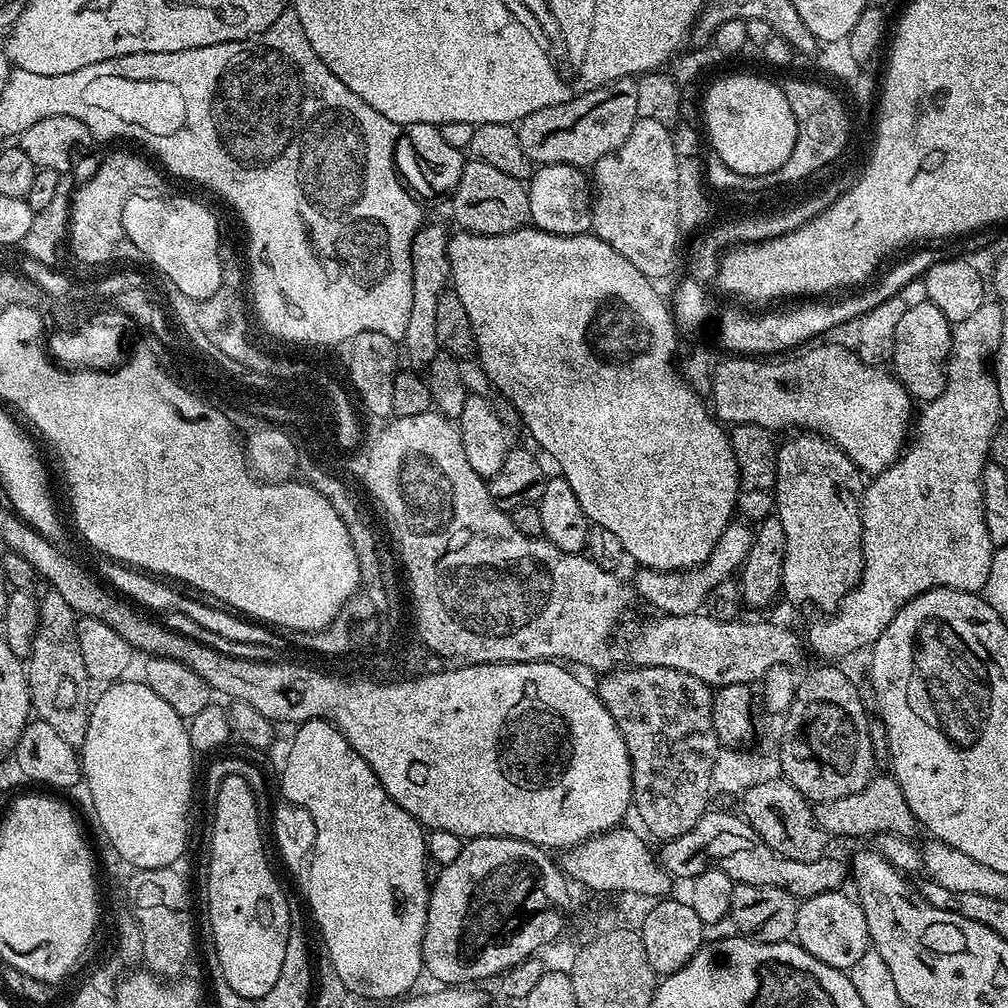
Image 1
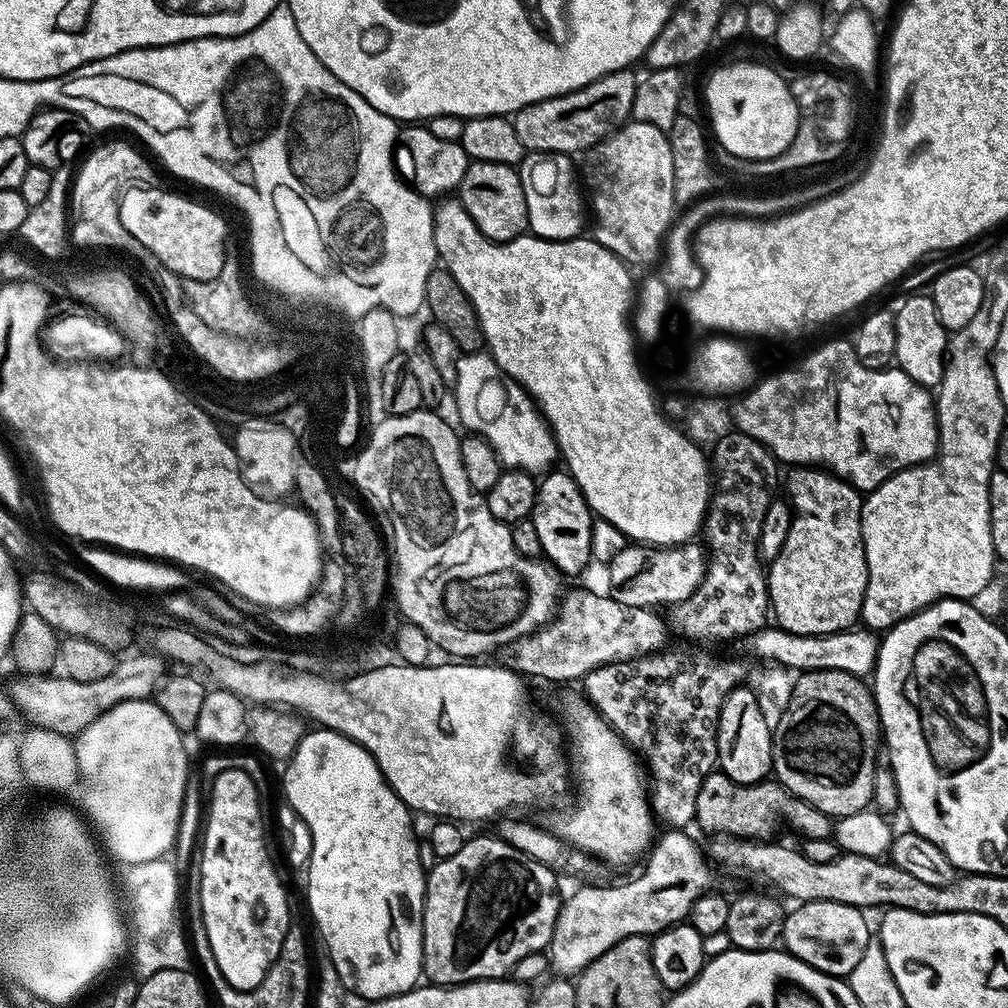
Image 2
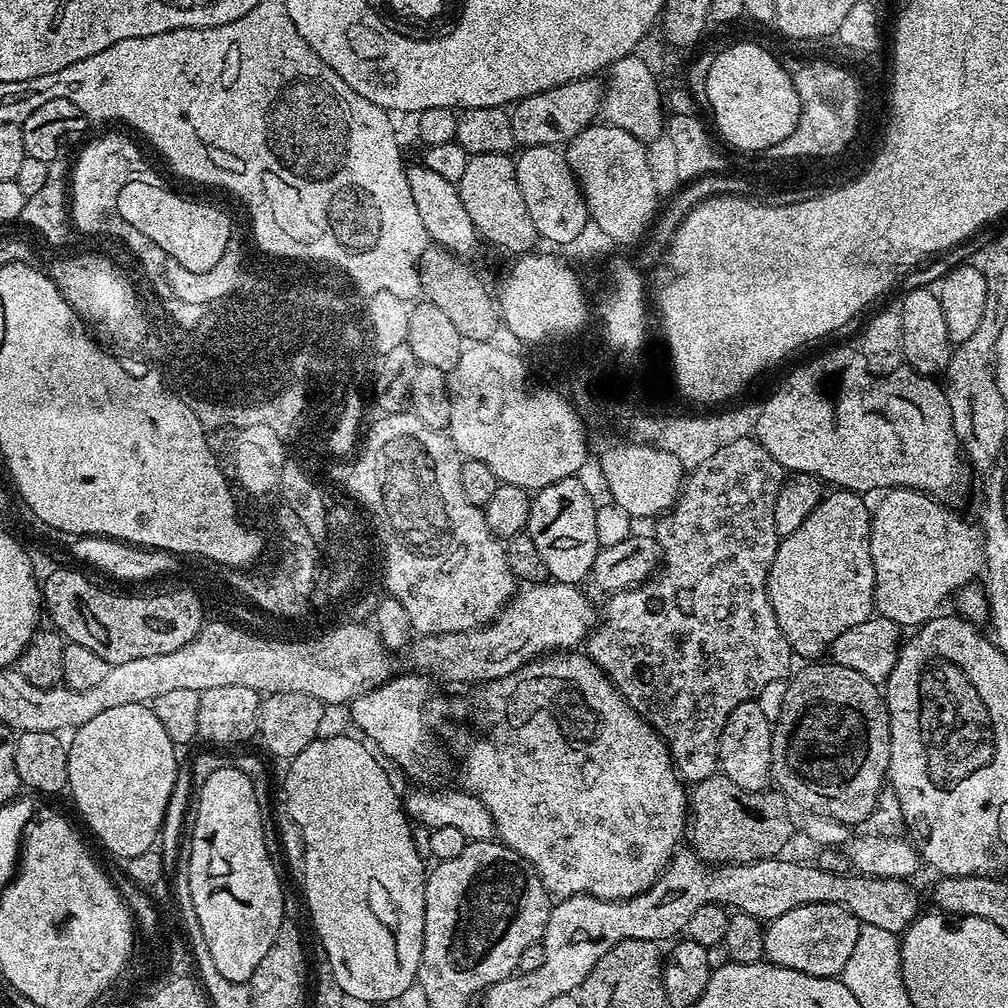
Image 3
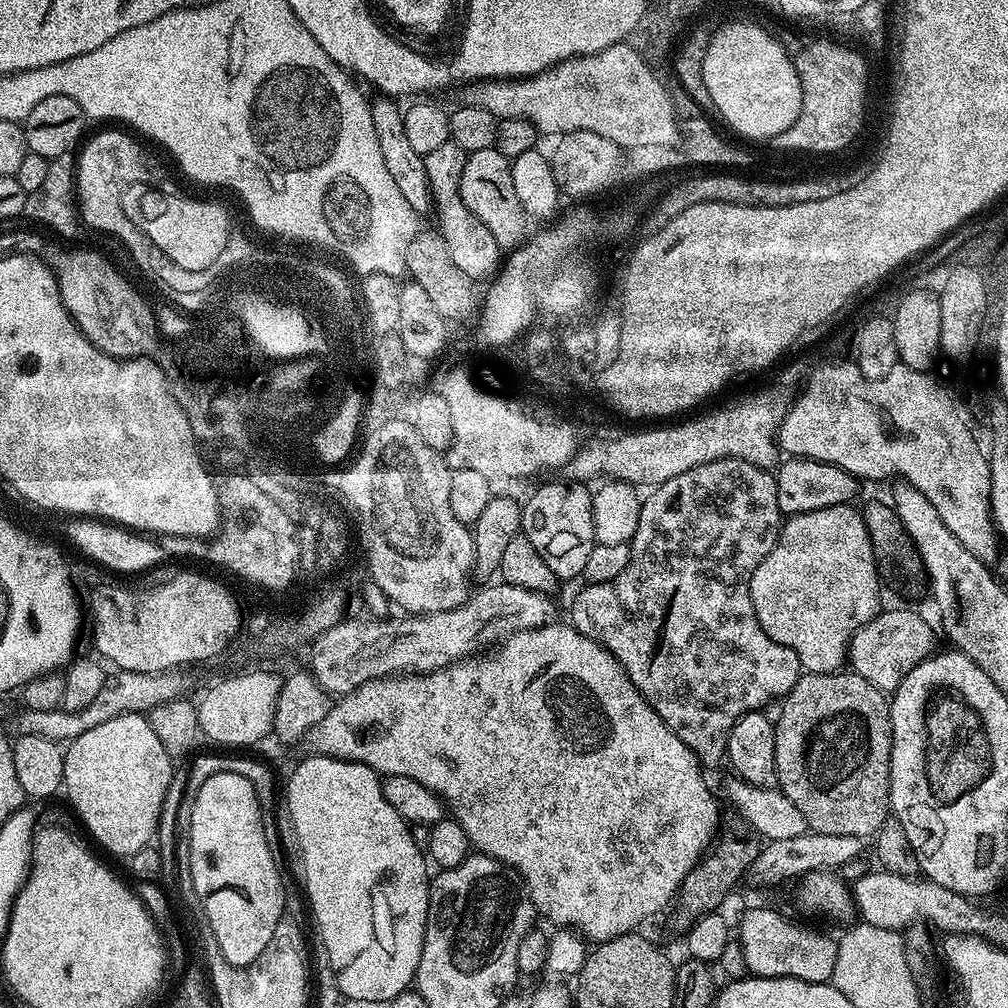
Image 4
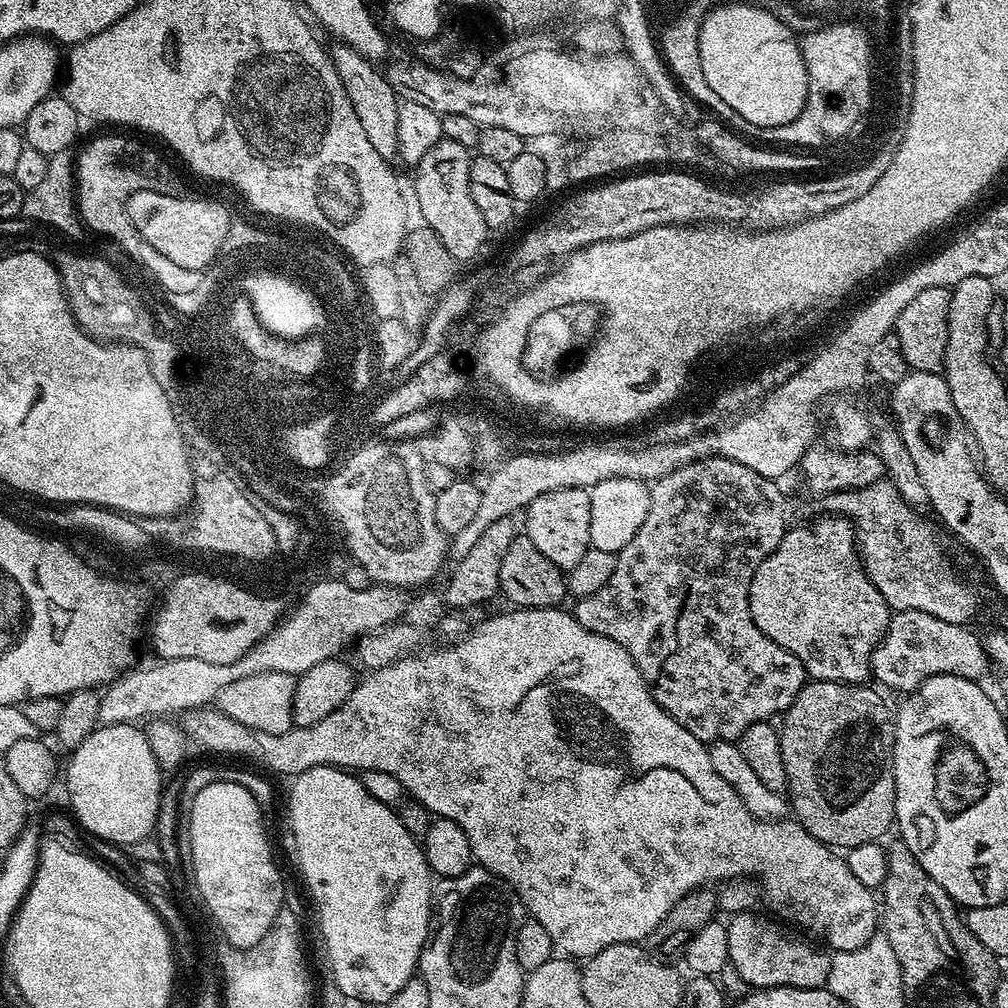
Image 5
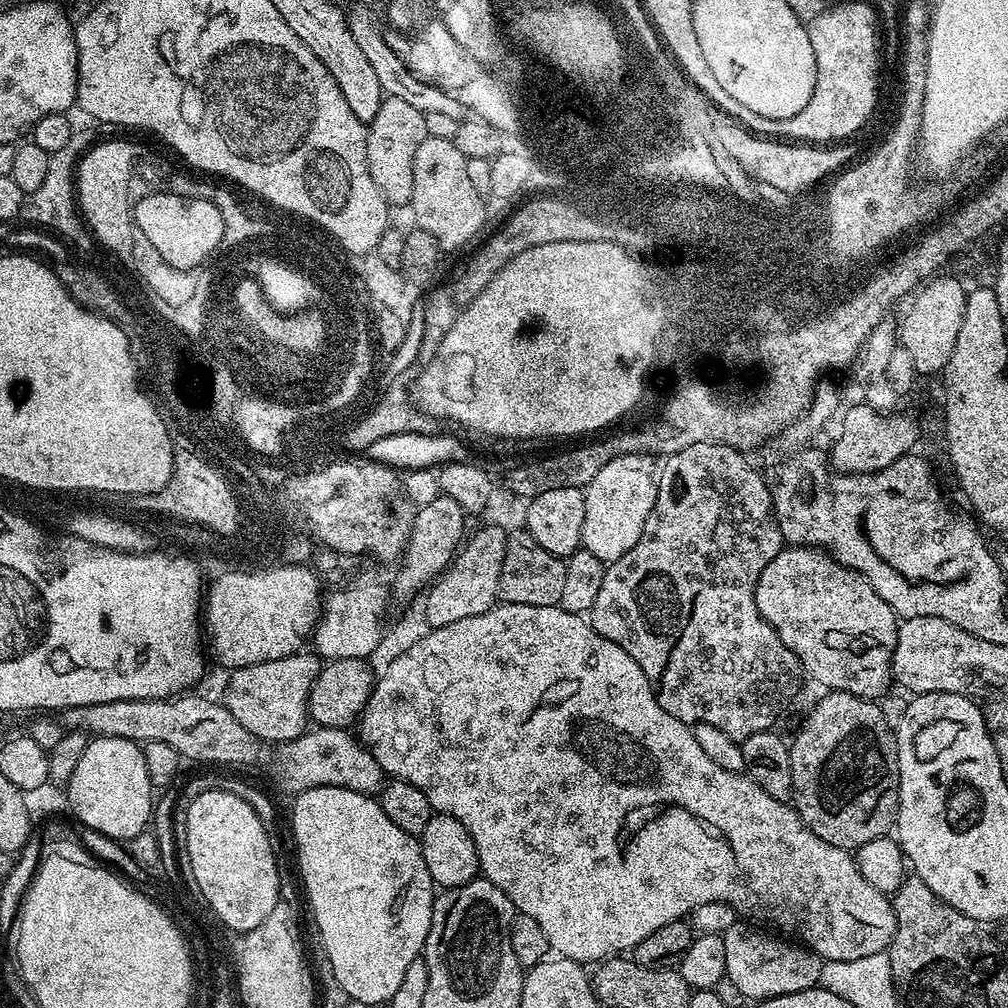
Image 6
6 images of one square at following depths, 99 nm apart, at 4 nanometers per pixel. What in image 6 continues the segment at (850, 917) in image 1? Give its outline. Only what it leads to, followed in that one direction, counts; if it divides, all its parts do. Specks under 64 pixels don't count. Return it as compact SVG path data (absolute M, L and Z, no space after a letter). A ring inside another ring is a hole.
M737 922L724 932L725 977L737 986L746 1000L759 1002L815 987L820 980L823 960L801 945L786 944L781 937L756 930L753 925Z

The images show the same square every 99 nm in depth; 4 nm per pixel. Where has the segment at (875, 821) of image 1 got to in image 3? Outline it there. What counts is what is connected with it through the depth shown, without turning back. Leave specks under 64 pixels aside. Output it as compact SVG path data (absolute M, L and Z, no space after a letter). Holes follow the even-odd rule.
M713 774L690 788L690 848L701 860L710 865L726 863L749 864L759 860L774 860L792 840L792 820L788 817L790 804L779 791L747 792L742 786L734 786L730 778Z

